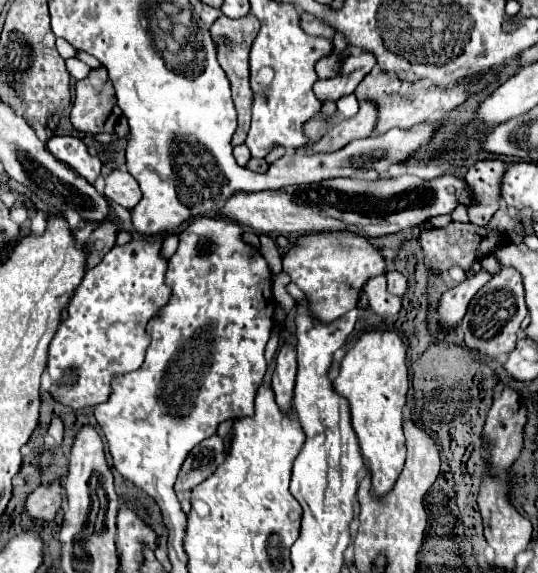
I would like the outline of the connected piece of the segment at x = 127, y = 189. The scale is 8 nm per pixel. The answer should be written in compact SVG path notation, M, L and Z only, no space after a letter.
M119 169L111 171L105 177L103 193L107 195L109 201L119 203L125 209L133 209L141 199L141 189L139 189L137 181L127 171L119 171Z

